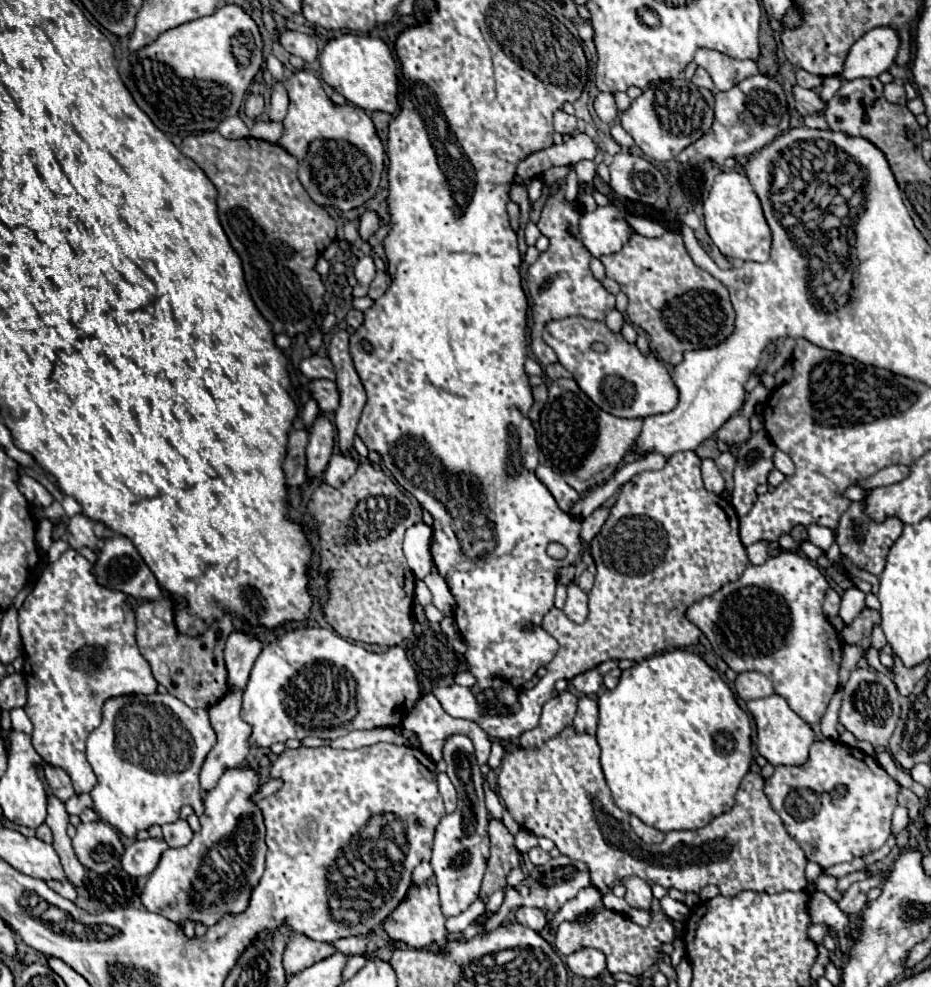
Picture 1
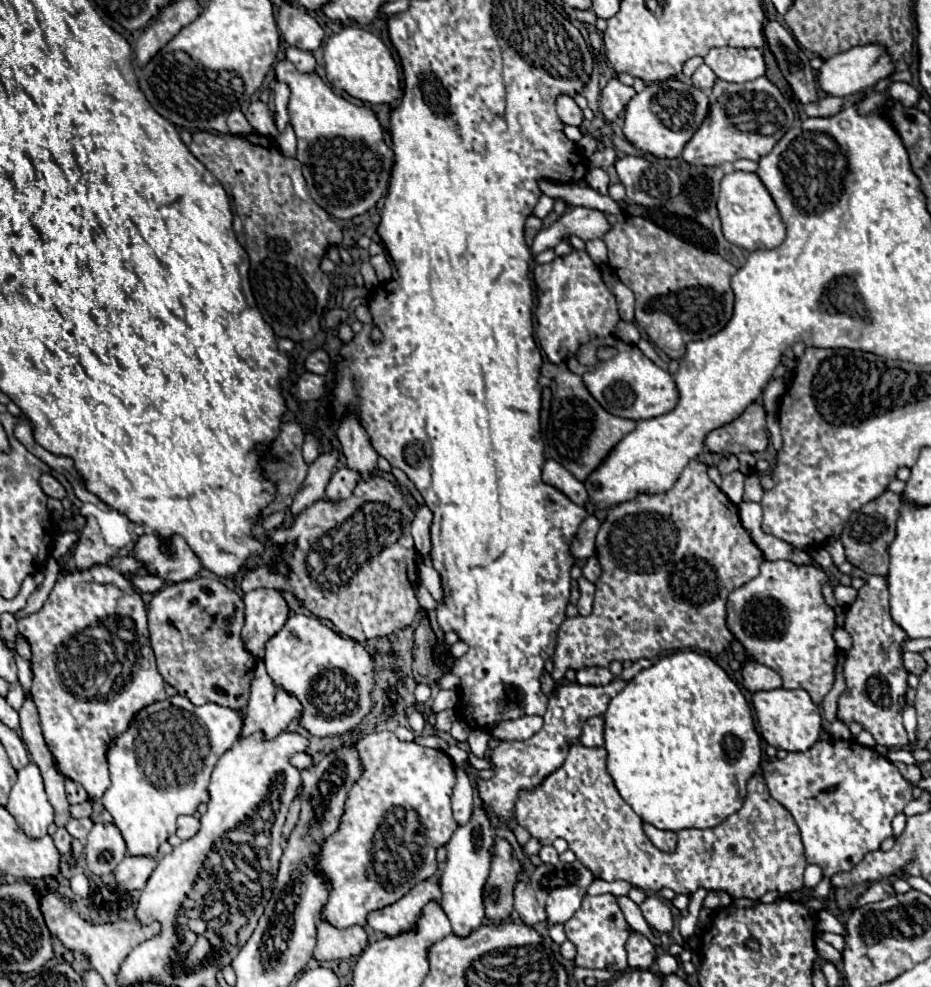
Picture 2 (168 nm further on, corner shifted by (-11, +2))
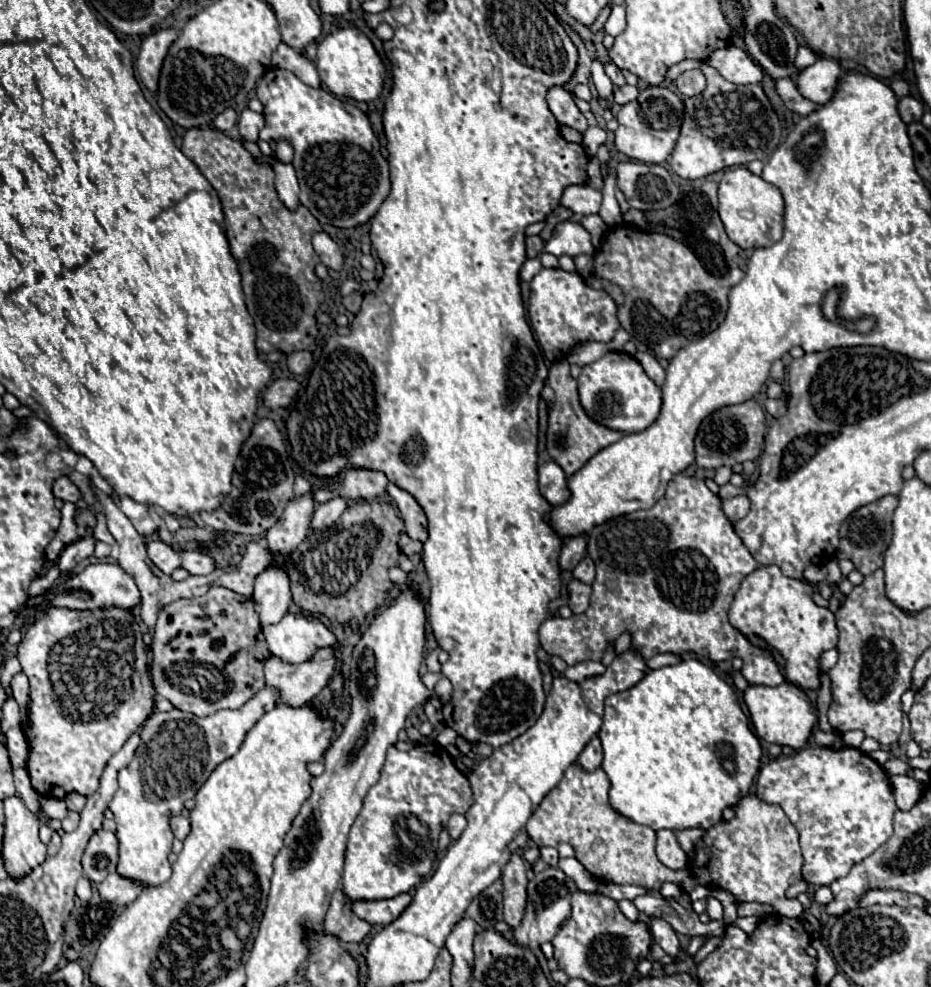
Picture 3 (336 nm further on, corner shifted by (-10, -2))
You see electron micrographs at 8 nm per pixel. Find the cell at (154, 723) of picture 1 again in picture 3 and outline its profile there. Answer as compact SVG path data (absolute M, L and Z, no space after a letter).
M265 686L239 710L219 710L205 718L171 710L155 712L147 720L145 728L141 730L143 742L139 744L133 762L119 772L119 790L109 804L109 810L115 814L117 822L115 834L119 840L119 876L137 880L143 886L159 886L171 876L167 856L171 852L173 832L169 828L169 818L181 814L183 802L197 794L215 766L239 750L245 734L267 710L273 710L277 702L279 690Z

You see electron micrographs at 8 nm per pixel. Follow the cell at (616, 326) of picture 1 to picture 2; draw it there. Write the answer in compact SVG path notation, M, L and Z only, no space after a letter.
M620 320L620 322L618 322L614 334L616 334L620 340L628 342L628 344L636 344L636 342L640 340L640 332L638 332L636 324L634 324L634 322L626 322L626 320Z

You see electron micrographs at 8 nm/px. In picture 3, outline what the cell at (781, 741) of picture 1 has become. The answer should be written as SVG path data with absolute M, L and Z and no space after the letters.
M783 682L775 688L771 686L749 686L743 694L743 700L749 708L751 722L755 726L755 732L761 740L779 744L779 746L791 746L795 750L803 748L805 742L811 736L813 724L817 722L817 716L813 712L809 696L795 684Z

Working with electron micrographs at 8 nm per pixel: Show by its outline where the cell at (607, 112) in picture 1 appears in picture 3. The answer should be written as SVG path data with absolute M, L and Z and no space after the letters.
M625 84L625 86L621 86L621 88L615 88L613 96L615 96L615 102L617 102L617 104L627 104L627 102L631 102L631 100L637 98L637 88Z

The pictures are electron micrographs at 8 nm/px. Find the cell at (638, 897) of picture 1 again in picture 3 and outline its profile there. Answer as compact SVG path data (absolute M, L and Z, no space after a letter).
M653 918L649 922L649 928L651 928L651 934L653 934L653 940L665 950L665 954L675 958L677 952L679 952L679 940L675 936L675 930L663 918Z

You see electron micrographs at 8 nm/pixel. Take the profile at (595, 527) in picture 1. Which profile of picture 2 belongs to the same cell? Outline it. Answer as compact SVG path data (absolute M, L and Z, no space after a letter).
M588 516L574 542L572 542L572 554L576 558L592 558L596 554L596 546L594 546L594 540L596 540L596 534L598 534L598 528L600 528L600 520L596 516Z

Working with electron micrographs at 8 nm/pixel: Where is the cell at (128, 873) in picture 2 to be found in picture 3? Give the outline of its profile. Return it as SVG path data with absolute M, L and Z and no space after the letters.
M113 872L101 884L97 884L97 890L105 902L117 904L117 906L127 906L141 894L143 886L139 882L121 878L117 872Z

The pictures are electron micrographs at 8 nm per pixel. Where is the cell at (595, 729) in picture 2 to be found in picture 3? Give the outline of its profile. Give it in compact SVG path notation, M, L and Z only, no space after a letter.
M591 738L591 742L585 746L585 750L579 754L579 766L587 772L591 770L597 770L601 768L601 762L603 762L603 750L601 750L601 742L599 738Z

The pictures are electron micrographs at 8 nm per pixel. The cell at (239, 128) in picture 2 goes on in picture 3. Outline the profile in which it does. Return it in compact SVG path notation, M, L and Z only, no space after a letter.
M233 108L225 110L223 114L219 114L219 118L215 118L215 122L211 122L211 126L217 128L217 130L221 130L221 132L231 130L235 124L237 124L237 114L235 114Z

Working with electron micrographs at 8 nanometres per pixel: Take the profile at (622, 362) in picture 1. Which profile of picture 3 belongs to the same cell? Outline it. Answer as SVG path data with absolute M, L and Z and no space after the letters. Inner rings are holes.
M607 352L599 360L583 366L579 384L579 400L587 416L601 426L617 430L621 434L641 432L655 422L661 410L661 390L645 374L641 364L625 352ZM607 406L607 412L605 412Z

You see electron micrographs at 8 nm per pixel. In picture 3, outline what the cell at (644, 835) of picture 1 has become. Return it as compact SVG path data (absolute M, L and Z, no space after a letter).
M659 830L657 832L657 858L671 870L685 870L687 868L687 854L677 844L673 830Z

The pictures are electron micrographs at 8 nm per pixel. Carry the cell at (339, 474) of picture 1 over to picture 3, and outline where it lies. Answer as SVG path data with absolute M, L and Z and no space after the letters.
M333 498L333 500L317 506L313 516L311 516L311 522L309 522L309 532L331 528L337 522L337 518L345 512L345 508L347 508L345 498Z

